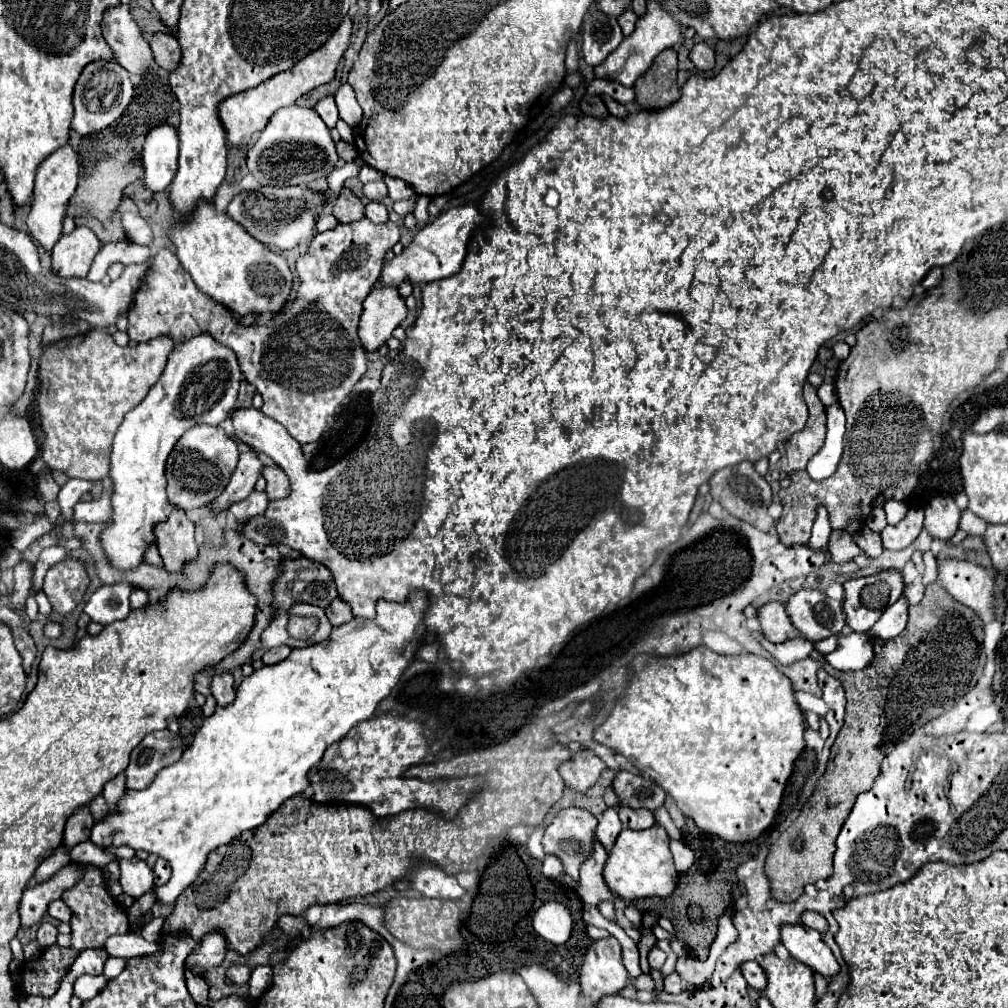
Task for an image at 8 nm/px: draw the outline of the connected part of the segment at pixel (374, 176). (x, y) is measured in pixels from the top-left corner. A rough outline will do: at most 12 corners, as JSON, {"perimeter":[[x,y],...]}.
{"perimeter":[[365,165],[358,176],[363,184],[383,179],[381,172]]}

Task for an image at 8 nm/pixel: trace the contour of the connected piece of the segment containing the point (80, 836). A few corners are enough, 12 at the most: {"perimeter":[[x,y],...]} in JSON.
{"perimeter":[[89,807],[77,809],[65,825],[63,847],[71,851],[89,841],[93,817]]}

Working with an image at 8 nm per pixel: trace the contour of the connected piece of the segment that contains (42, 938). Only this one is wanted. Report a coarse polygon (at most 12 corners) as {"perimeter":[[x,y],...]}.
{"perimeter":[[43,923],[37,943],[49,947],[57,941],[57,927]]}

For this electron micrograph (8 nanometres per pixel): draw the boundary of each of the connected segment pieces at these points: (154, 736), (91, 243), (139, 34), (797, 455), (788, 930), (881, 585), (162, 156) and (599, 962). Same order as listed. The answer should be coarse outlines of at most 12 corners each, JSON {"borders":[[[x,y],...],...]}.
{"borders":[[[169,729],[149,733],[131,753],[127,789],[145,789],[183,753]],[[75,227],[51,251],[61,279],[87,277],[101,241]],[[129,5],[107,9],[105,41],[131,75],[151,73],[153,53]],[[803,387],[809,421],[781,443],[779,467],[801,471],[825,443],[825,405],[817,389]],[[781,925],[781,943],[801,963],[831,979],[839,971],[821,935]],[[901,573],[851,579],[843,611],[855,633],[867,633],[899,599]],[[155,125],[141,161],[145,185],[165,191],[177,173],[177,129]],[[615,937],[594,941],[581,989],[597,1003],[629,981]]]}

